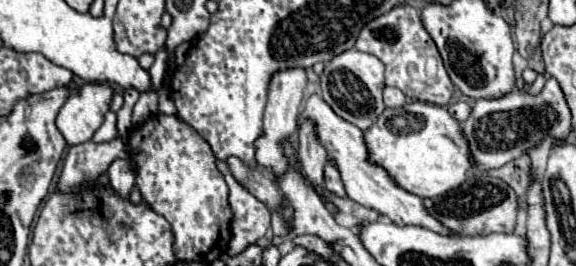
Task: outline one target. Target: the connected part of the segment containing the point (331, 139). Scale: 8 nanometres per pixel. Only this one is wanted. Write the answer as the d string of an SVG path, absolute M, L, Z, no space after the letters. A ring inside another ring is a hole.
M313 93L305 99L305 107L301 111L301 119L313 121L315 125L315 135L319 139L319 143L325 147L329 159L335 163L335 167L341 173L341 181L345 185L347 197L361 203L363 207L375 209L377 213L389 217L393 223L397 225L419 225L425 229L431 229L439 235L447 235L447 237L455 237L455 233L451 233L447 227L443 227L435 217L431 217L423 205L423 199L407 193L405 189L397 187L393 183L393 179L387 175L387 171L383 171L379 165L369 163L367 159L367 147L363 143L363 131L359 127L355 127L353 123L341 119L323 99L321 95Z

